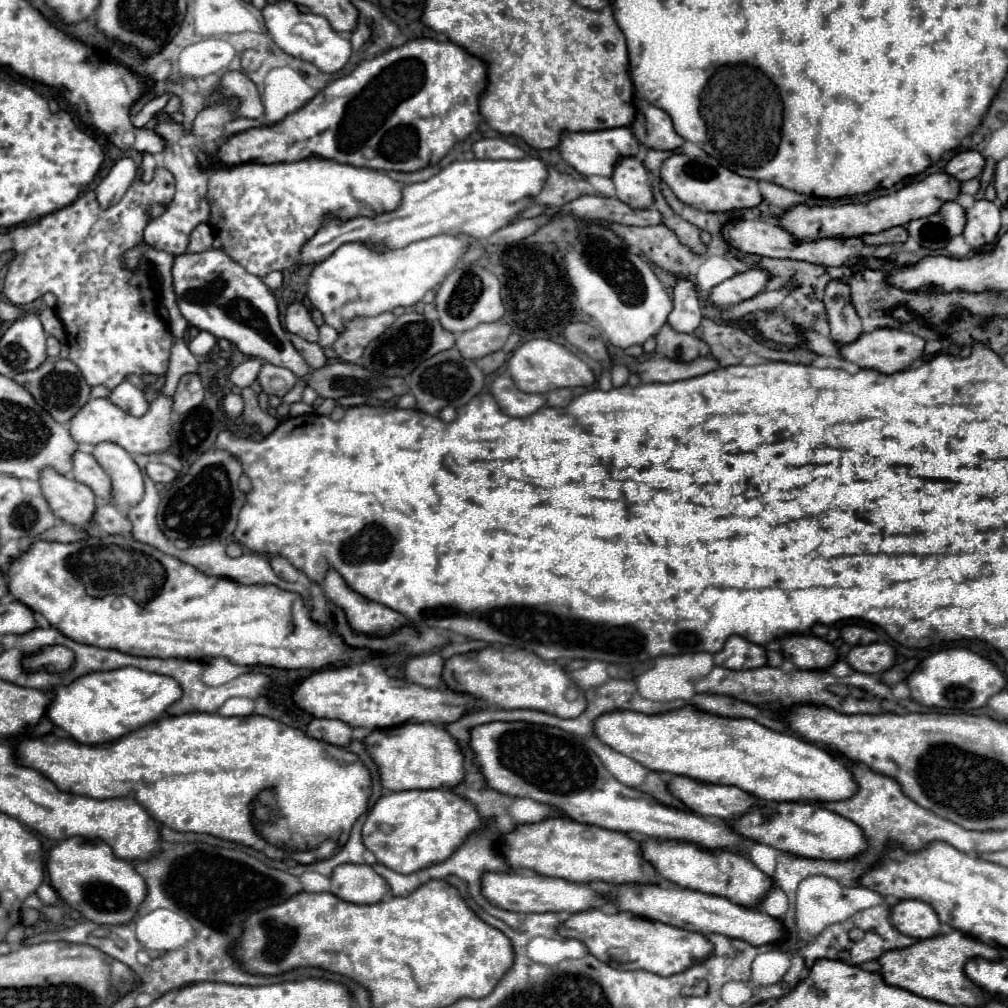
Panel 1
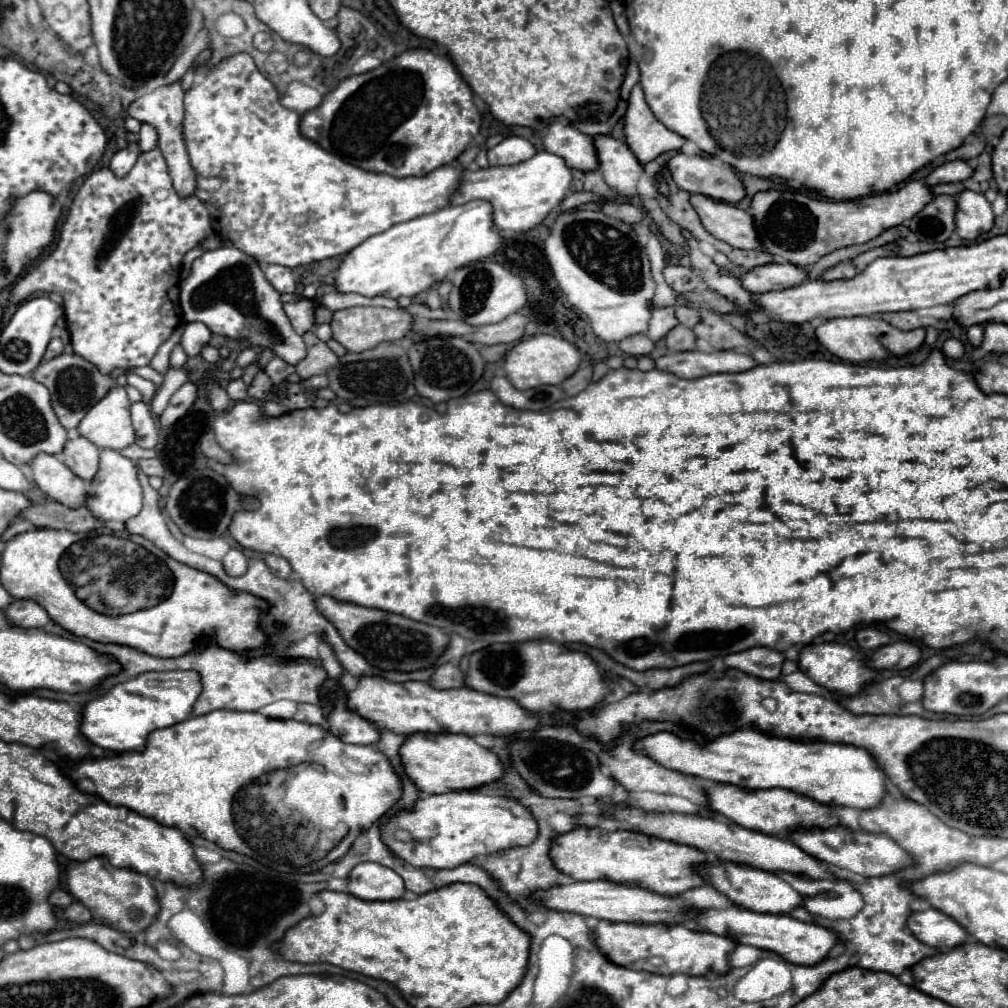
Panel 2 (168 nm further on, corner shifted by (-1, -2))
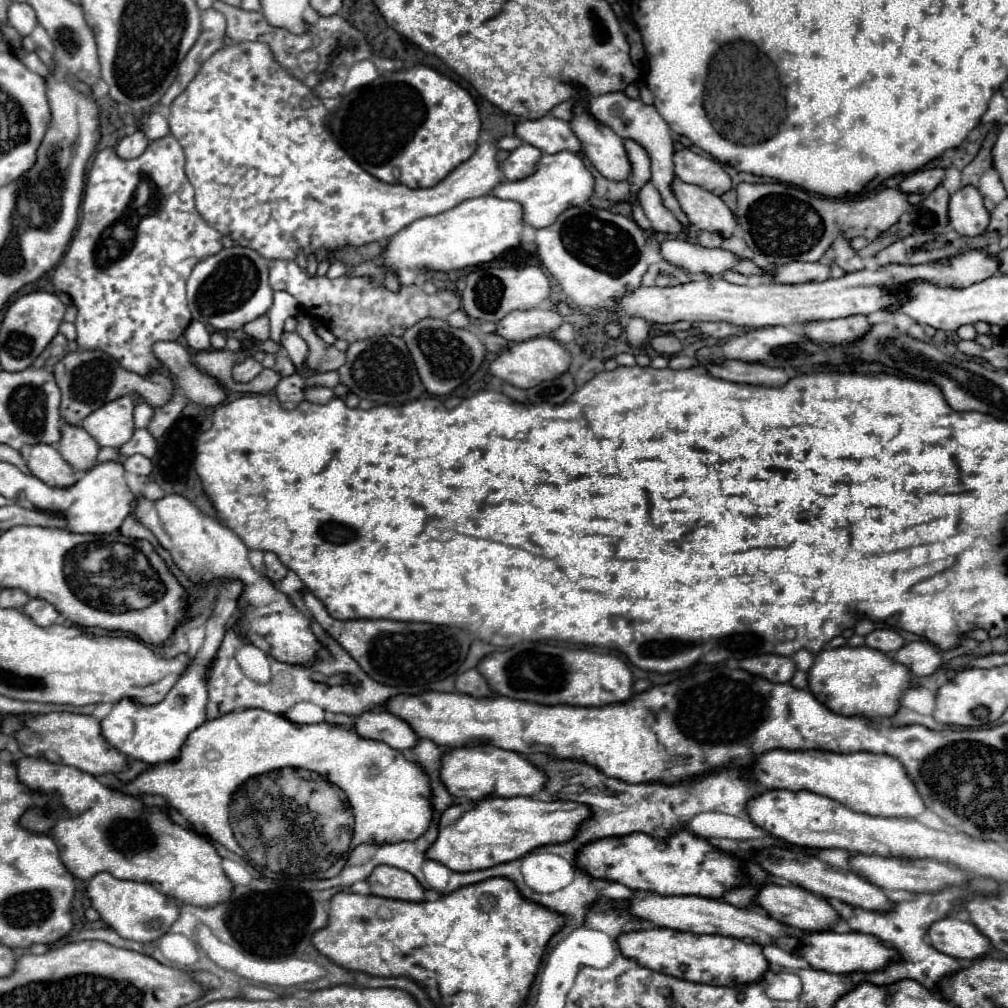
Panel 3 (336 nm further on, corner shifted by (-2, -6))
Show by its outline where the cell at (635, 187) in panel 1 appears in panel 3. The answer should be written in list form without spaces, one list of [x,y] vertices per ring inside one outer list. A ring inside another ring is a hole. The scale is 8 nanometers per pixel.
[[[582,104],[574,108],[572,130],[582,142],[582,150],[594,168],[608,180],[622,182],[630,176],[630,160],[624,150],[624,140],[608,126],[594,120]]]

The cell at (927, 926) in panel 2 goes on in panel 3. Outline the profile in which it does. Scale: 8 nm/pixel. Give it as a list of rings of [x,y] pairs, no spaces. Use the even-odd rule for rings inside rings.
[[[952,916],[934,922],[928,928],[928,938],[938,952],[958,960],[974,960],[992,950],[988,938],[982,936],[974,924]]]

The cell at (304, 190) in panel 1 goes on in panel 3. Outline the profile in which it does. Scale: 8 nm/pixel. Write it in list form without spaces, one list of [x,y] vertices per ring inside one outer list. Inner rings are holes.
[[[242,42],[242,44],[234,44],[234,46],[224,46],[220,48],[216,54],[212,54],[200,68],[200,72],[196,74],[196,78],[188,84],[188,88],[172,102],[170,112],[168,112],[168,124],[170,124],[170,134],[180,142],[180,146],[184,148],[184,156],[186,156],[186,176],[190,180],[190,184],[196,190],[196,210],[202,214],[202,218],[206,222],[210,222],[220,234],[230,236],[234,242],[238,242],[240,246],[250,246],[252,250],[258,250],[258,254],[262,254],[262,258],[266,260],[294,260],[298,250],[302,250],[306,256],[316,254],[318,250],[336,250],[342,246],[364,246],[370,242],[378,242],[384,238],[394,236],[398,230],[406,228],[408,224],[412,224],[418,218],[424,216],[436,216],[442,214],[454,206],[458,206],[464,200],[470,198],[478,198],[484,194],[490,194],[490,190],[500,184],[502,172],[498,168],[498,160],[496,160],[496,146],[494,142],[484,142],[478,146],[478,150],[474,152],[472,158],[468,158],[466,162],[462,162],[460,166],[456,166],[442,182],[438,182],[432,188],[408,188],[404,184],[386,184],[374,176],[370,176],[366,170],[362,170],[334,140],[334,136],[330,134],[328,128],[330,122],[330,112],[322,106],[322,102],[312,94],[310,88],[306,88],[302,82],[298,82],[296,78],[288,76],[288,72],[276,64],[272,60],[272,52],[268,50],[266,44],[262,42]]]

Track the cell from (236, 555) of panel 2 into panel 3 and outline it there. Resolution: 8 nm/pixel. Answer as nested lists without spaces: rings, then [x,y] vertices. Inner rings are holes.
[[[222,582],[220,592],[214,604],[214,614],[206,622],[206,640],[200,646],[200,650],[190,658],[186,670],[178,678],[178,682],[172,686],[172,690],[164,696],[162,702],[146,706],[132,698],[122,698],[116,702],[110,710],[110,714],[100,722],[102,736],[110,746],[114,746],[118,752],[126,754],[128,758],[142,760],[146,764],[160,764],[174,760],[180,752],[180,746],[188,738],[188,734],[198,728],[202,722],[206,722],[206,674],[210,670],[210,664],[216,656],[216,650],[224,638],[226,624],[230,616],[238,610],[238,598],[242,596],[242,582]]]

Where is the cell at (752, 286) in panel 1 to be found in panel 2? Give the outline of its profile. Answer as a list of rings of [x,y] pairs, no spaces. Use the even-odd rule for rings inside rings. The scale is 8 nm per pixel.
[[[765,264],[757,266],[743,276],[743,286],[751,294],[771,292],[771,290],[785,290],[793,288],[807,280],[807,270],[795,264]]]

